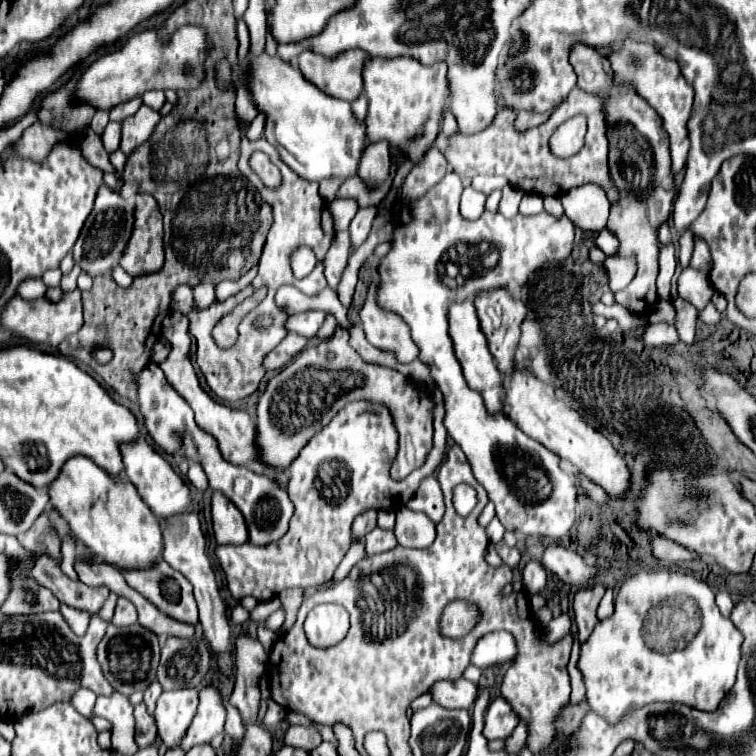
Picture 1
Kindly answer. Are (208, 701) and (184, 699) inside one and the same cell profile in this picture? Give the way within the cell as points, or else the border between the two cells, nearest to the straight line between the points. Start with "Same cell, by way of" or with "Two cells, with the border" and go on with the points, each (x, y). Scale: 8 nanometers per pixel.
Two cells, with the border (180, 747), (195, 714), (197, 714), (199, 688)

